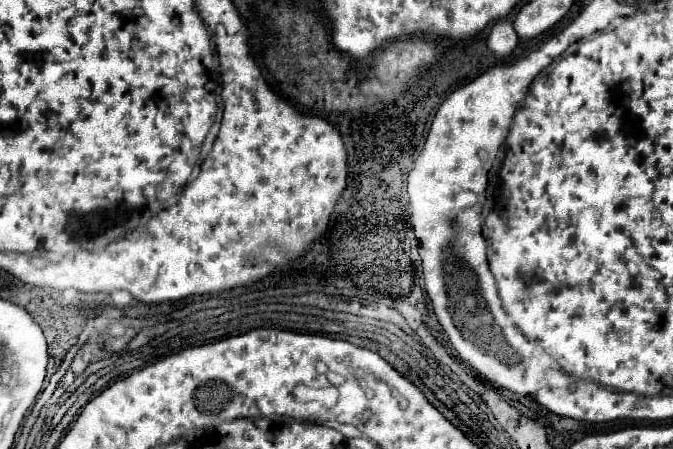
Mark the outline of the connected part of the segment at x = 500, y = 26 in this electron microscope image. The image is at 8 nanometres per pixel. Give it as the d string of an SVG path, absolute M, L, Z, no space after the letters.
M498 21L488 35L488 49L498 57L508 57L518 45L518 35L508 21Z

